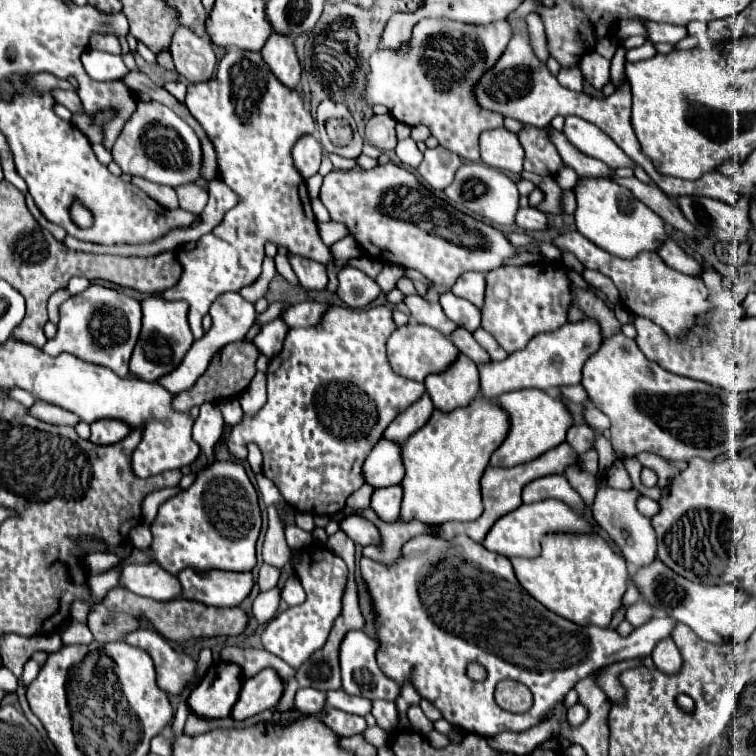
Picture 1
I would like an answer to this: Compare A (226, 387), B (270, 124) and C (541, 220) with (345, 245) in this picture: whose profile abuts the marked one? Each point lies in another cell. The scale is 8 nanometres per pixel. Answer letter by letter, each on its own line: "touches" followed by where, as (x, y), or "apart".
A: apart
B: touches (333, 256)
C: apart

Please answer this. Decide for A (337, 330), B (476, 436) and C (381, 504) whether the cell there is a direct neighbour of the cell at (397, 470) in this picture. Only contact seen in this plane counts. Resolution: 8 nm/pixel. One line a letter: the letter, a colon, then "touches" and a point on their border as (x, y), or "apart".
A: touches (366, 458)
B: touches (402, 464)
C: touches (387, 486)

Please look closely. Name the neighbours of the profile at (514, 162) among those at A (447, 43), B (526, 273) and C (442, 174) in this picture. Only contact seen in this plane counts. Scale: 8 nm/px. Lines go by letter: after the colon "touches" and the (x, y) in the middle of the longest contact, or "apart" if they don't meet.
A: touches (478, 139)
B: apart
C: apart

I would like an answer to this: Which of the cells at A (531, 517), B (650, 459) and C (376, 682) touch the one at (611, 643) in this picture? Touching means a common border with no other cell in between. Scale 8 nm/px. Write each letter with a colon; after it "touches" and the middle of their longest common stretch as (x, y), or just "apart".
A: touches (494, 552)
B: apart
C: touches (381, 669)

